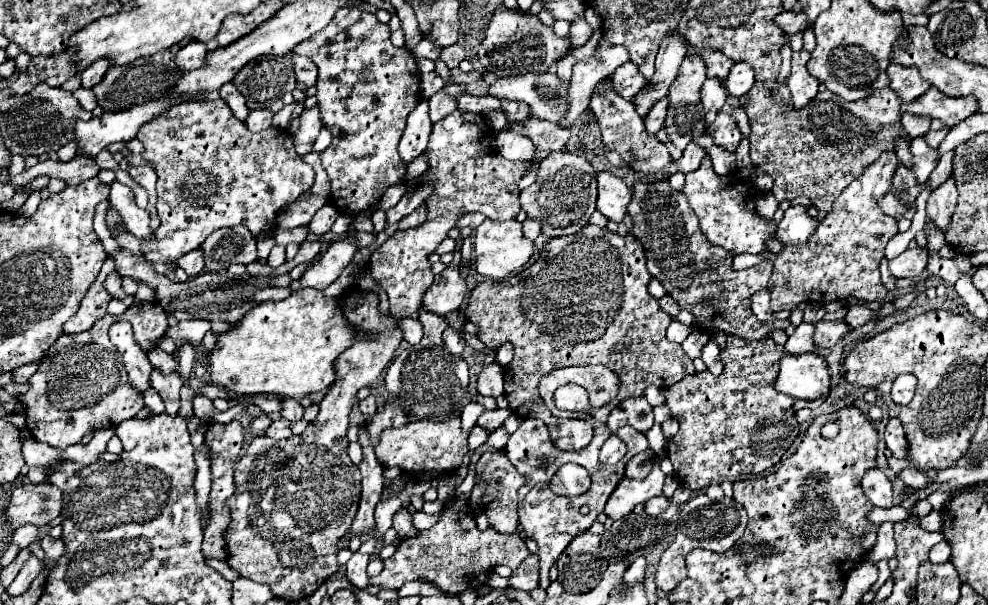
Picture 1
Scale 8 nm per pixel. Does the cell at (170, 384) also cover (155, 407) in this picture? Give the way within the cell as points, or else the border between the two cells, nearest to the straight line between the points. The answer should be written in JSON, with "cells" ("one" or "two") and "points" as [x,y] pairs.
{"cells":"two","points":[[150,386],[152,386],[160,394],[160,397],[164,400],[165,412]]}

